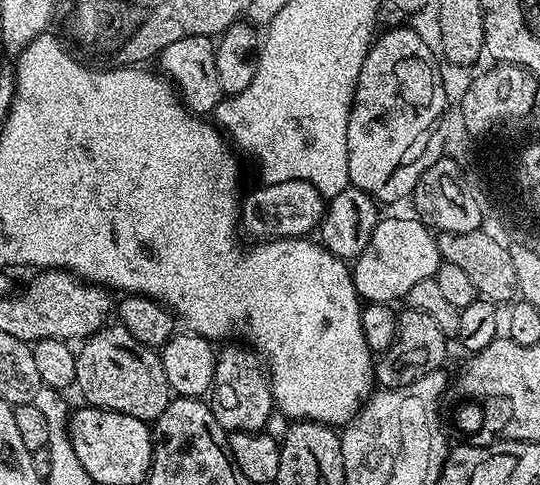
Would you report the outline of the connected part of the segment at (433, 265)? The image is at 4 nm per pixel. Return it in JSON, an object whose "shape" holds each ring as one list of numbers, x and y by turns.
{"shape":[[382,217,371,232,371,240,367,240,367,248,363,248,363,252,352,263,351,273,353,275,353,286,365,302,388,302,390,304,397,304,400,298,402,301,402,299,409,295,413,285,419,284,419,280,427,280,433,277,437,273,437,269,441,267,441,253,437,247,434,231,416,217,408,217]]}

